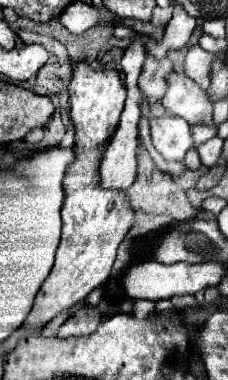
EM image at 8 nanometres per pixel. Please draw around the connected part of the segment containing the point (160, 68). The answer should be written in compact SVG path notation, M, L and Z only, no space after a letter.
M145 53L145 63L139 75L139 89L149 97L151 103L161 101L165 95L165 75L171 71L171 61L169 57L155 59L153 55Z

